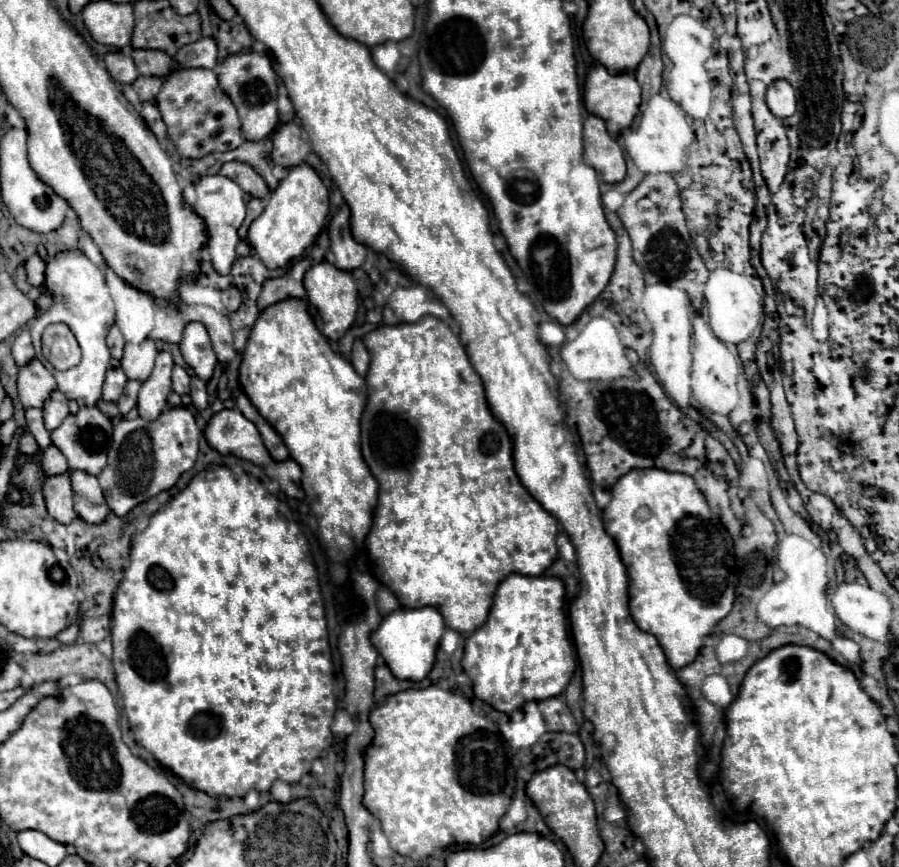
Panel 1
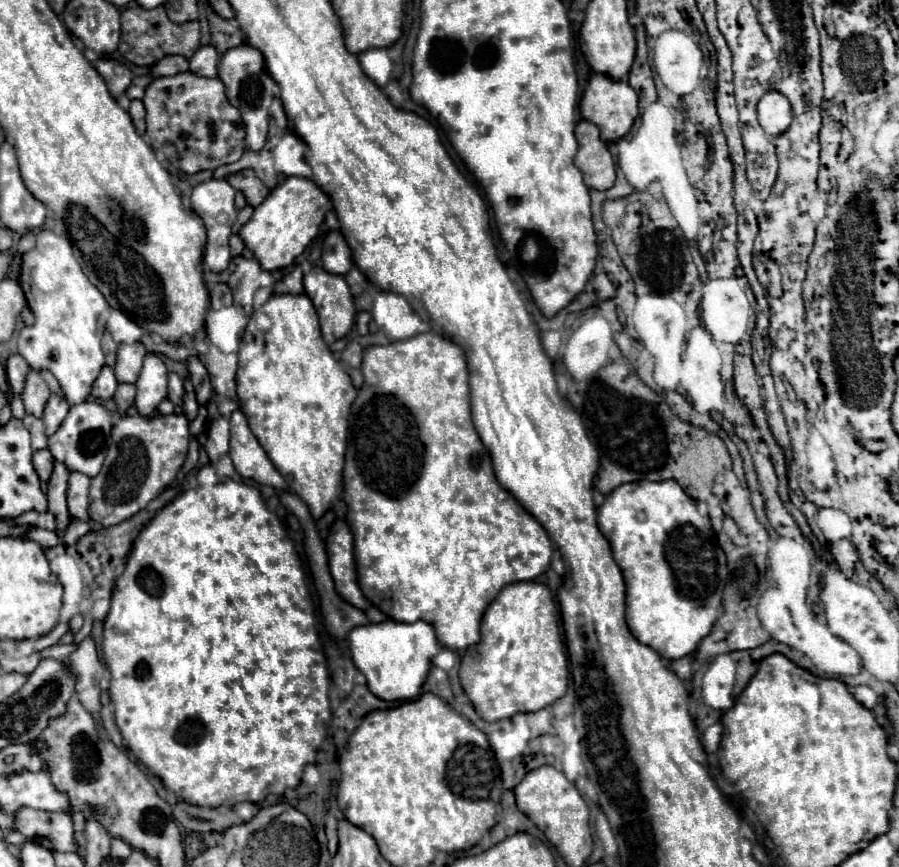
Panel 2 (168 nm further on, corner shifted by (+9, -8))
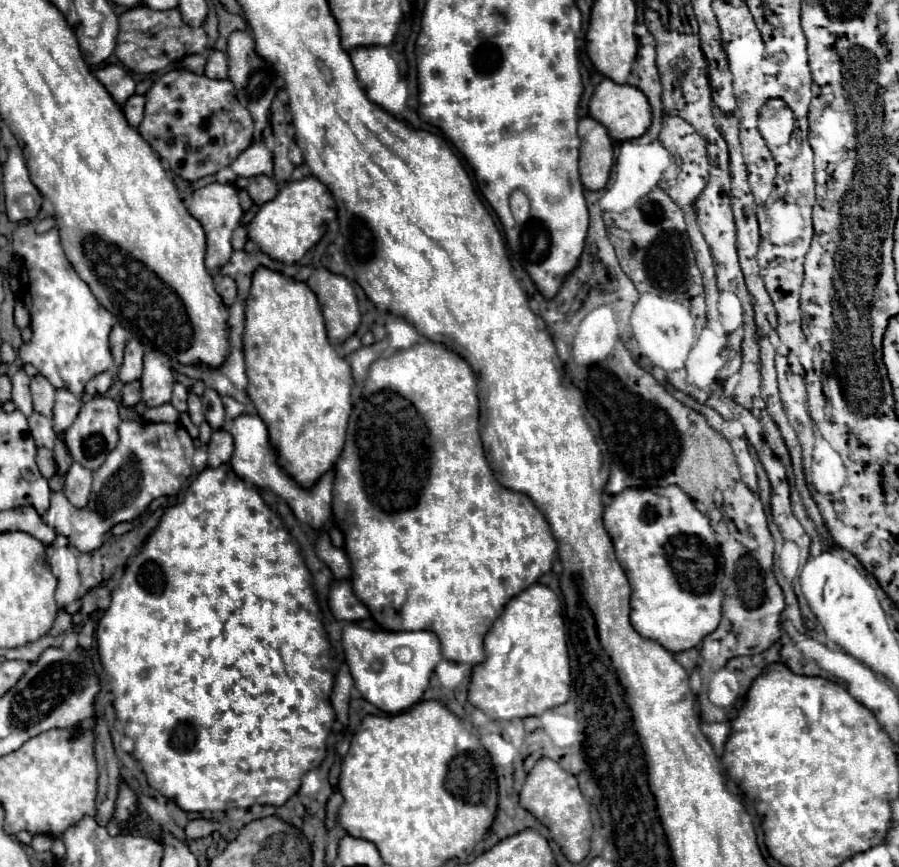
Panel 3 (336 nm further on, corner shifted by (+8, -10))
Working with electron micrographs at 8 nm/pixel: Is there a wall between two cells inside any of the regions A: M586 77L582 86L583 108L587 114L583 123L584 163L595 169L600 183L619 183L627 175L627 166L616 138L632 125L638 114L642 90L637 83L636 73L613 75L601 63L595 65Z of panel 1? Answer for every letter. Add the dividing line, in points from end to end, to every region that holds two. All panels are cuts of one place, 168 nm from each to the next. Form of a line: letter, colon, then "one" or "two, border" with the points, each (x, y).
A: two, border (587, 115), (597, 115), (604, 122), (606, 131), (615, 138)

